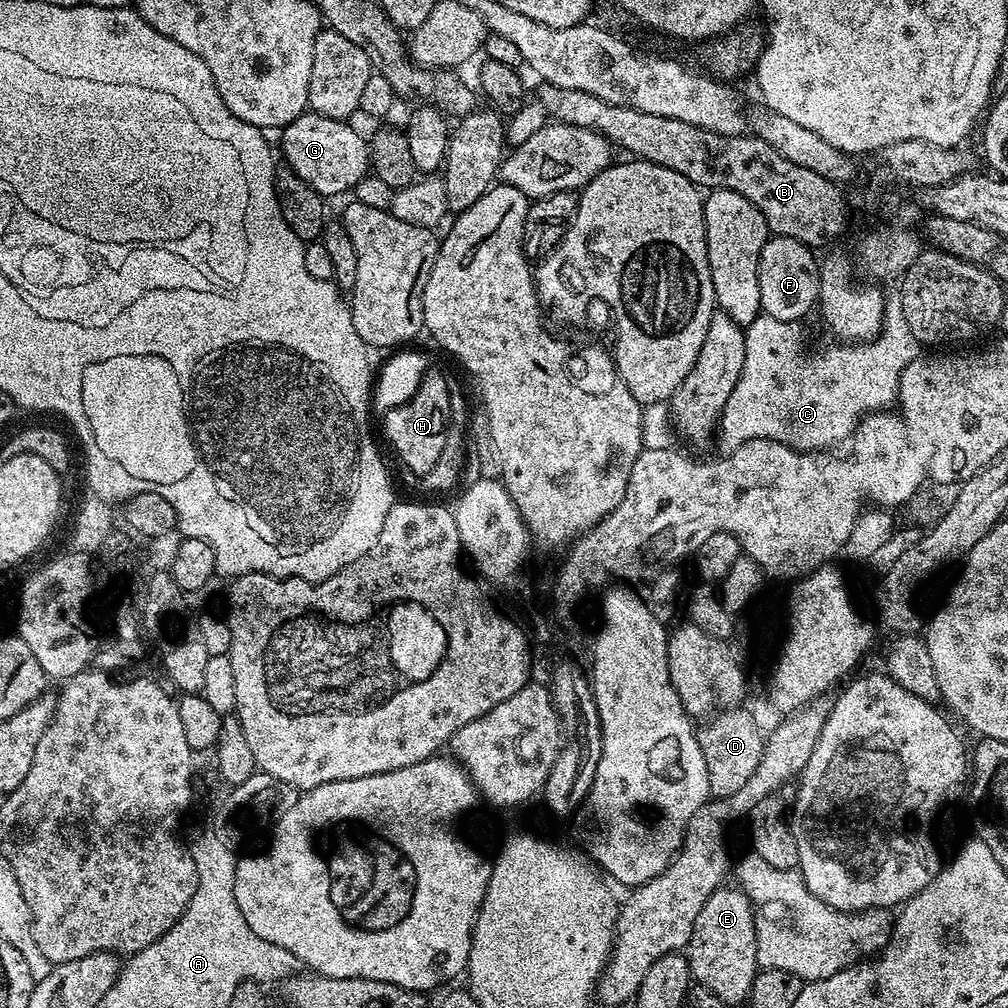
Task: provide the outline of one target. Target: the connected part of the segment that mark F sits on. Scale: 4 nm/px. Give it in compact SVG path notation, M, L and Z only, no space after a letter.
M772 236L760 255L760 311L779 320L803 321L808 311L817 307L820 298L820 266L817 253L798 238Z

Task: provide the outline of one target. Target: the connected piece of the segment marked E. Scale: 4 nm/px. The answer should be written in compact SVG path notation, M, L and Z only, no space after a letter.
M721 886L706 898L694 930L688 939L686 955L688 968L696 984L706 986L722 998L725 1006L740 1004L749 999L751 986L758 973L756 954L756 913L750 898L739 886Z

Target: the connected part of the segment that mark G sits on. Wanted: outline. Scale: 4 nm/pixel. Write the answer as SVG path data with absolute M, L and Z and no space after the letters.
M306 110L294 122L290 122L279 133L280 148L284 151L283 163L289 168L293 168L300 178L318 194L325 198L331 196L340 196L343 192L351 193L357 183L370 172L370 144L367 139L364 140L351 128L351 123L334 118L326 118L322 114Z

